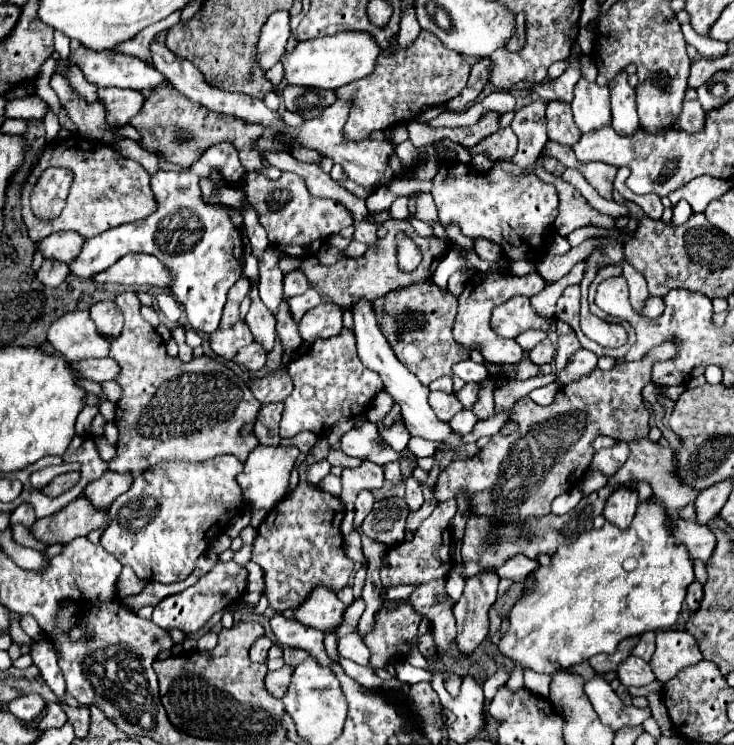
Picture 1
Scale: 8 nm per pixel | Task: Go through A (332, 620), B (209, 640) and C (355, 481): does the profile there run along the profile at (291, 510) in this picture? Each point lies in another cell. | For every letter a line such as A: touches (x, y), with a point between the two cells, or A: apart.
A: touches (313, 589)
B: apart
C: touches (342, 503)

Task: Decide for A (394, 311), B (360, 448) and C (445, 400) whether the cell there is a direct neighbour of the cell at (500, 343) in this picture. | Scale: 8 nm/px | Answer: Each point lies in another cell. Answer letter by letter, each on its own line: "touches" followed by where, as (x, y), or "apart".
A: touches (452, 330)
B: apart
C: apart

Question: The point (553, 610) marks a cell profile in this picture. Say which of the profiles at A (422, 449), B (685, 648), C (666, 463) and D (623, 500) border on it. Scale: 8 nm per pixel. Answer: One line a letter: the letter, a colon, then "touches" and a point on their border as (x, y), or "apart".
A: apart
B: touches (664, 629)
C: touches (660, 504)
D: touches (631, 522)

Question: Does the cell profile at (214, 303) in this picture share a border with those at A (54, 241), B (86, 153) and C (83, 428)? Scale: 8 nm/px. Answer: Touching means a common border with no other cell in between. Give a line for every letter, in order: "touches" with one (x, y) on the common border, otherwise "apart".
A: touches (78, 252)
B: touches (131, 221)
C: apart

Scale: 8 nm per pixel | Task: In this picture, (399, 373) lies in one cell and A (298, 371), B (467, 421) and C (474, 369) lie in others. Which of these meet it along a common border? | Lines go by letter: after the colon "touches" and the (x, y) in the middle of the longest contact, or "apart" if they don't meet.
A: touches (361, 360)
B: touches (452, 430)
C: apart

